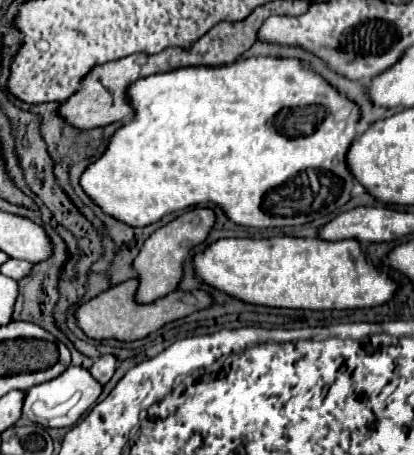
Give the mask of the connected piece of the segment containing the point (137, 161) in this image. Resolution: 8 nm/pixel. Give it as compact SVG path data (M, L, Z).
M252 56L252 58L240 58L226 66L196 66L196 68L180 68L176 72L164 72L154 74L148 78L142 78L134 82L128 88L128 96L132 100L132 106L136 110L134 118L126 122L110 140L108 150L102 158L98 158L94 164L86 168L86 172L80 178L80 184L84 192L110 216L130 224L130 226L148 226L158 222L162 216L172 214L176 210L184 210L188 206L214 202L216 206L222 206L230 220L242 226L252 228L282 228L282 226L298 226L308 224L312 220L326 214L332 214L340 210L346 202L352 198L352 188L356 184L356 178L352 178L352 170L348 168L346 154L352 142L356 140L358 132L356 126L362 118L362 110L356 102L348 100L336 86L332 86L324 76L320 76L306 60L298 58L274 58L274 56Z

